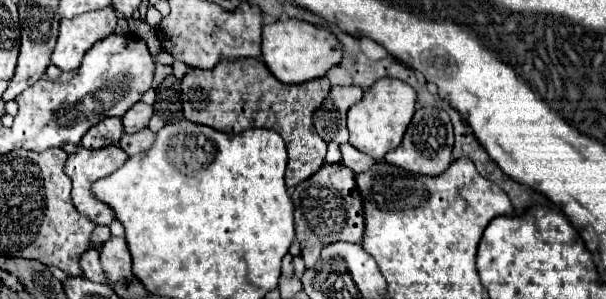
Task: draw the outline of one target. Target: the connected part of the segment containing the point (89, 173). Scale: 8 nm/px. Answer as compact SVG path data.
M109 146L109 148L101 148L101 150L87 150L87 148L79 148L75 154L71 154L65 162L65 174L71 178L73 182L73 190L71 190L71 198L73 198L73 206L77 208L79 214L83 214L85 218L89 218L95 224L111 224L111 220L115 218L115 214L111 214L109 206L103 206L101 202L95 202L95 198L91 198L91 184L99 178L109 176L111 172L115 172L117 168L121 168L125 164L127 156L121 152L119 146Z

